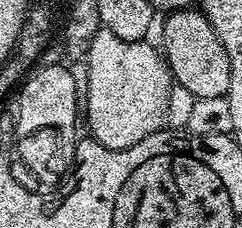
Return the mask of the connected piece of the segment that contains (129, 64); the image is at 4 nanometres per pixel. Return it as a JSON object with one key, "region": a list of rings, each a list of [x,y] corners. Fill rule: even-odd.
{"region":[[[103,27],[99,29],[91,42],[86,54],[86,60],[89,65],[89,75],[86,78],[86,84],[88,84],[88,93],[86,89],[86,113],[88,109],[88,129],[92,132],[89,133],[91,140],[102,143],[102,147],[106,147],[107,149],[129,149],[130,147],[134,147],[134,143],[146,139],[151,133],[161,132],[162,126],[165,124],[168,111],[168,89],[166,88],[166,84],[164,85],[164,77],[166,81],[168,73],[167,66],[161,52],[157,48],[155,50],[149,43],[147,40],[128,41],[118,39],[113,32]]]}

